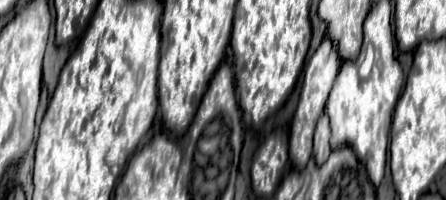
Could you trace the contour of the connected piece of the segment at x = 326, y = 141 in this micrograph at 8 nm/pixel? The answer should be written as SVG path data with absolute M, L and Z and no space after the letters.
M322 114L318 118L316 132L314 132L314 160L316 160L316 164L320 166L322 162L326 162L330 152L332 152L332 148L330 148L330 122L328 122L328 116Z

